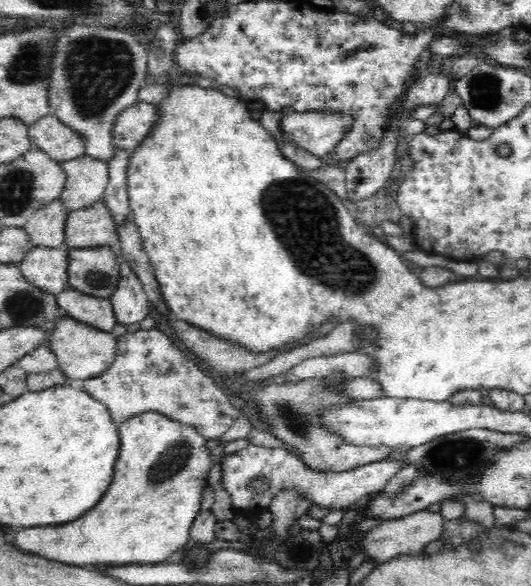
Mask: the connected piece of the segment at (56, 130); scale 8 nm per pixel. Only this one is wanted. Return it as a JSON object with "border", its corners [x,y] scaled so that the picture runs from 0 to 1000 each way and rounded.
{"border":[[[85,198],[53,218],[58,251],[77,256],[102,276],[141,273],[158,263],[158,235],[109,201]]]}

